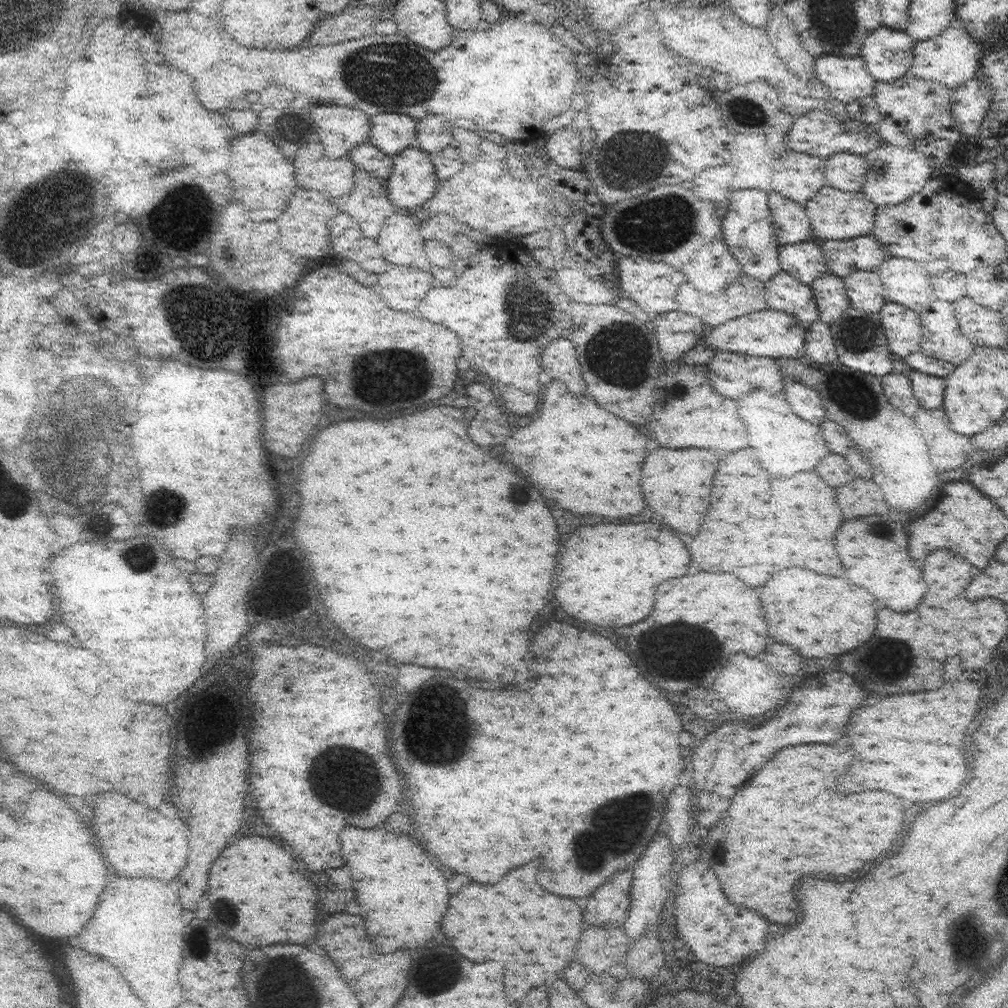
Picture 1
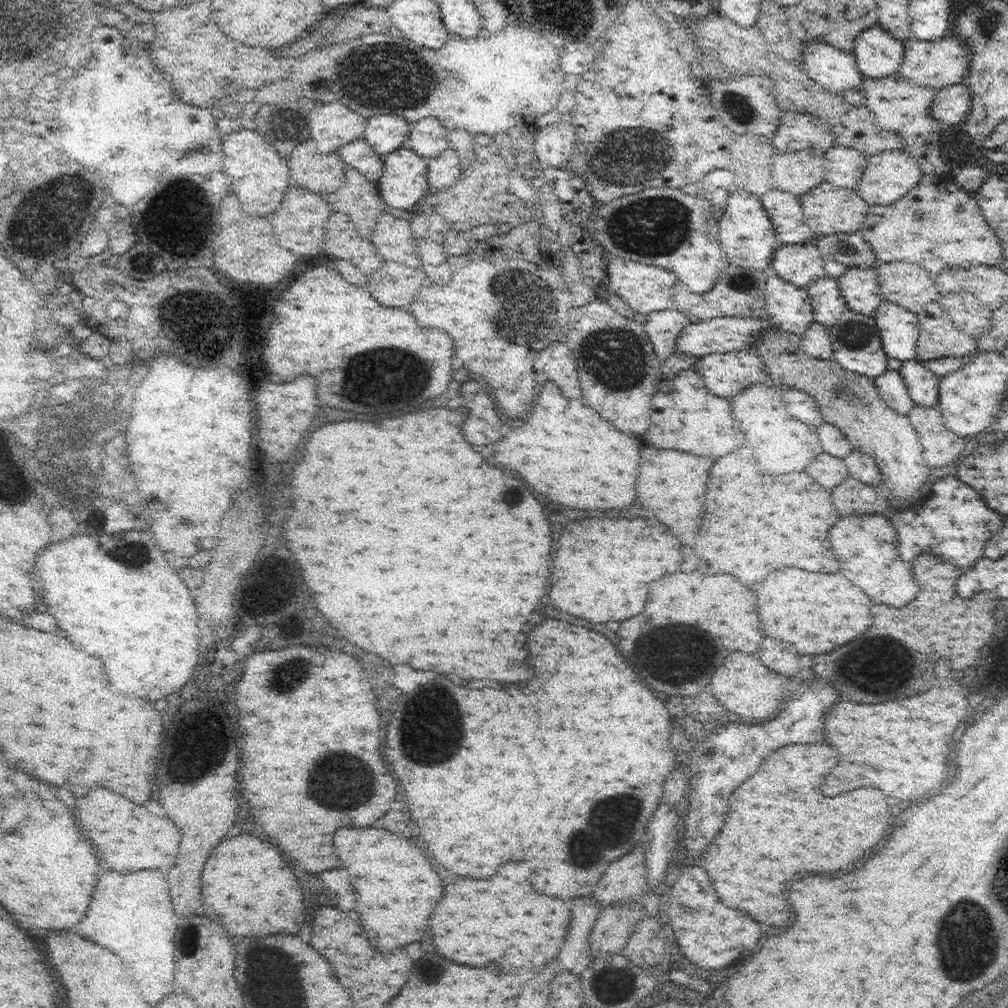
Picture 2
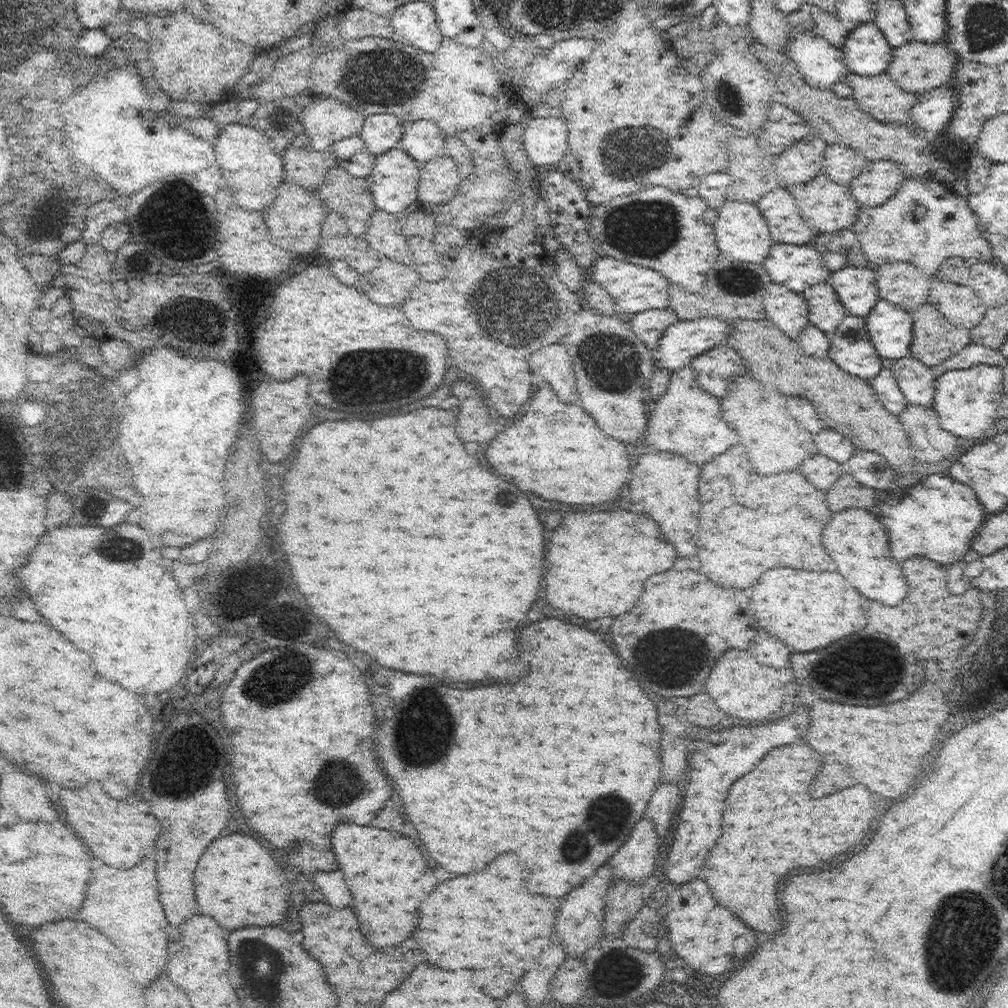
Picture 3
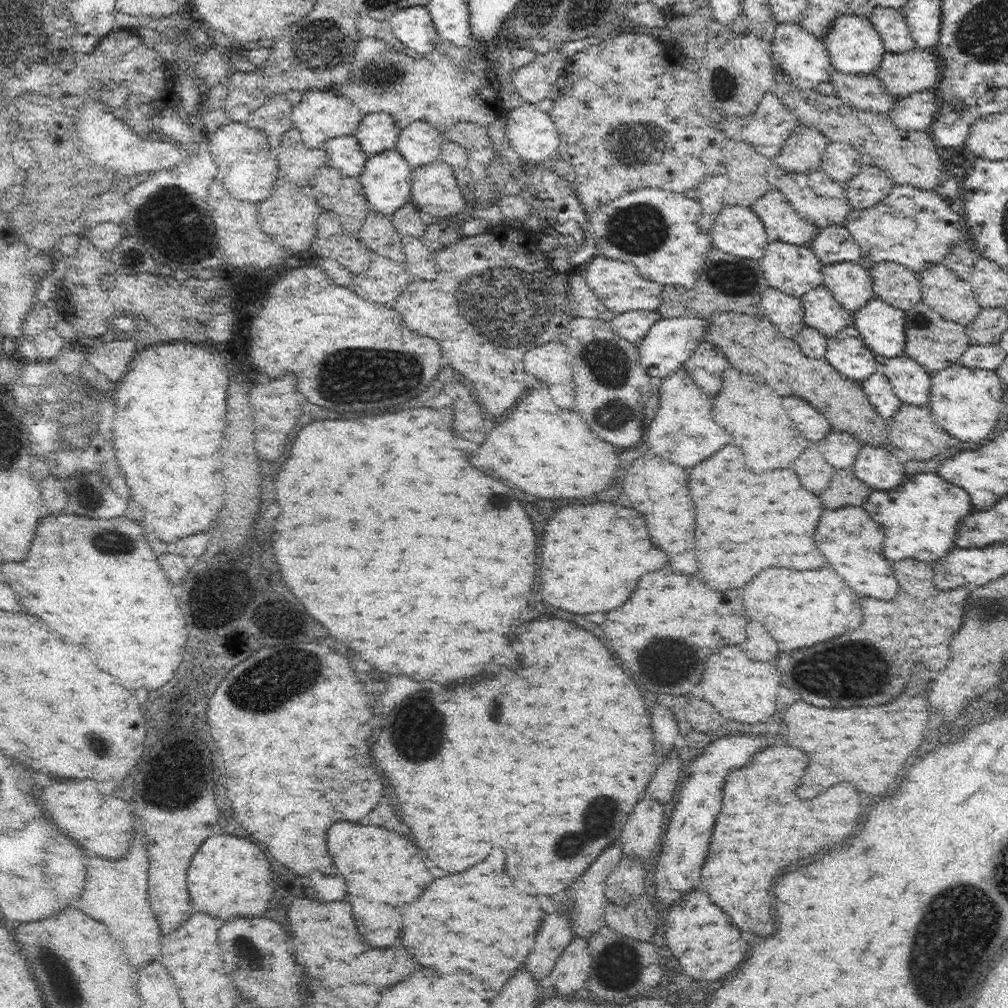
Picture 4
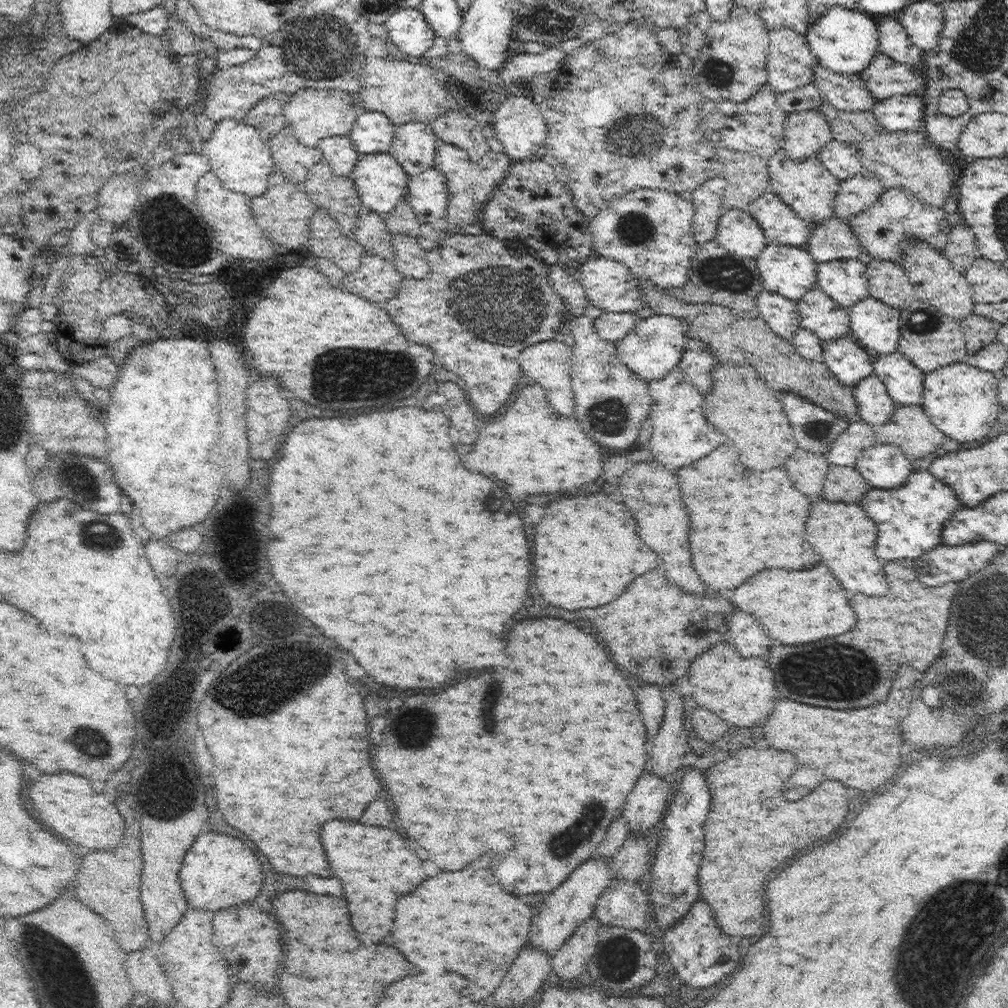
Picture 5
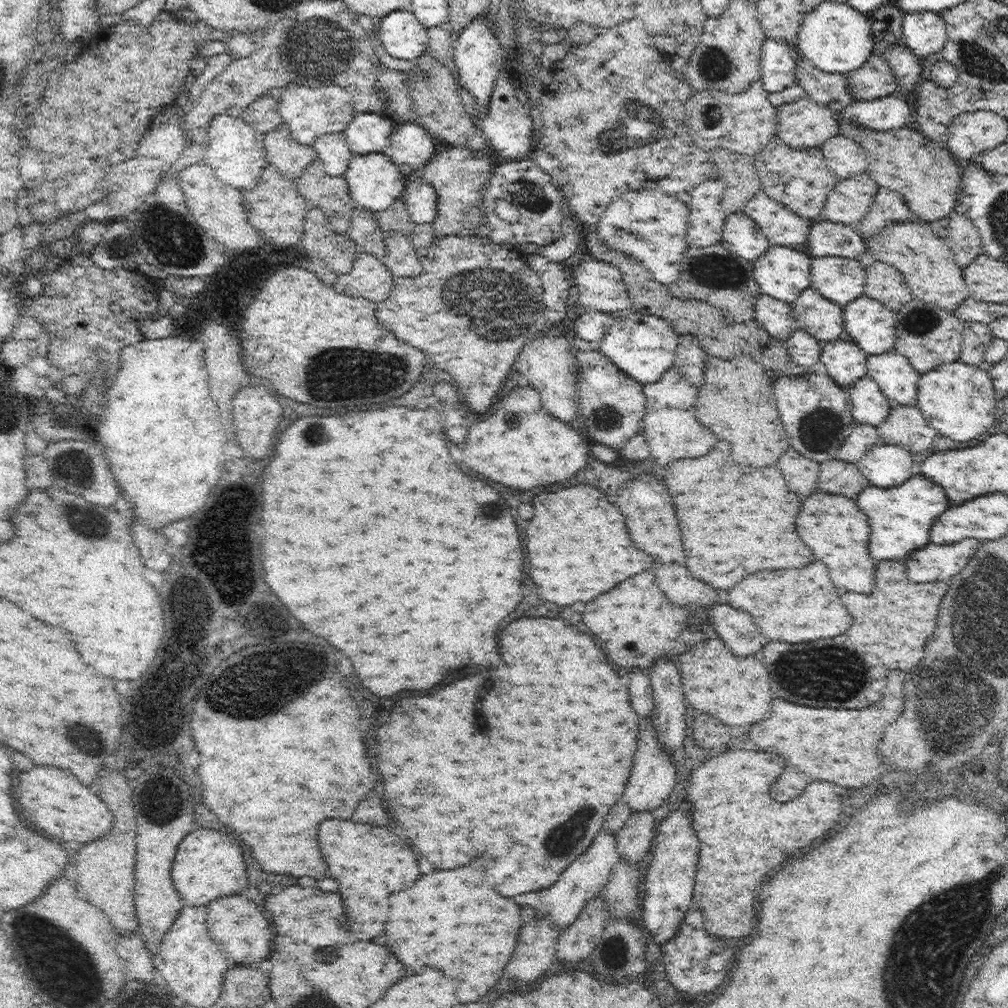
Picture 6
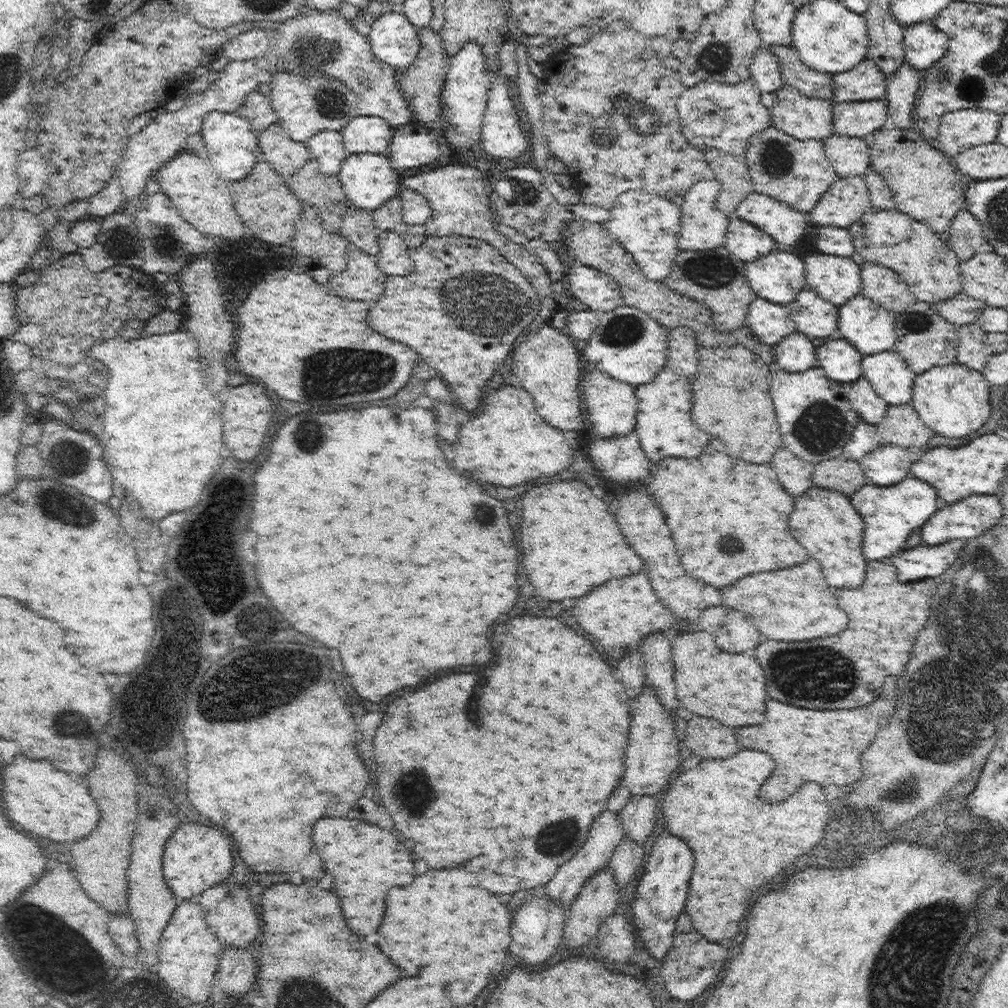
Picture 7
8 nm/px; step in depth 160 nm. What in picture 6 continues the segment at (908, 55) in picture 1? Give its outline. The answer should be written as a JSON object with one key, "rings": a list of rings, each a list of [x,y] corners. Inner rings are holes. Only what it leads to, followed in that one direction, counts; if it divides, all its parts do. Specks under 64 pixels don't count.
{"rings":[[[824,1],[809,8],[806,12],[806,18],[802,20],[798,31],[797,47],[800,52],[816,68],[827,73],[848,73],[850,71],[862,68],[862,65],[869,59],[873,52],[874,32],[868,14],[856,10],[847,2],[840,3],[836,1]]]}

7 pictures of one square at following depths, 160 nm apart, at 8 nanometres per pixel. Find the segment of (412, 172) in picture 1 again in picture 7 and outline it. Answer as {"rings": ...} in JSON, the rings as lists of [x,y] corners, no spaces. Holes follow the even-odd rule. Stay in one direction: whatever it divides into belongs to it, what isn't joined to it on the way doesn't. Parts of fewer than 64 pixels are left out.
{"rings":[[[360,153],[347,155],[339,172],[342,190],[348,198],[351,206],[372,209],[380,208],[386,200],[398,196],[401,189],[398,182],[398,174],[389,163],[387,153]]]}

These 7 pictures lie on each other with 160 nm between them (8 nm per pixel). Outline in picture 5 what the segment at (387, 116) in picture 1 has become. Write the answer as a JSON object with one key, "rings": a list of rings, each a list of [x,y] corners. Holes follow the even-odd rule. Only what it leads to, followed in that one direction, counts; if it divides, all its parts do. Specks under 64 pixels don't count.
{"rings":[[[359,110],[348,137],[360,155],[388,153],[396,127],[382,112]]]}

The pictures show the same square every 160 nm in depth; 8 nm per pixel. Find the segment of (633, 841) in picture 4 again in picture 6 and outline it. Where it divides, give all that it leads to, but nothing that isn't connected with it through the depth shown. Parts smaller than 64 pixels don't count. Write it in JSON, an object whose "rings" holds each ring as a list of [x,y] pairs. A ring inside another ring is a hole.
{"rings":[[[650,720],[640,722],[634,768],[632,768],[632,776],[630,776],[630,780],[626,784],[626,792],[624,792],[624,800],[628,802],[628,806],[634,812],[646,812],[659,807],[672,794],[672,788],[676,784],[678,763],[673,759],[673,755],[668,755],[663,749],[663,746],[658,742],[657,734],[654,734],[655,729],[652,730],[648,724],[650,724]]]}

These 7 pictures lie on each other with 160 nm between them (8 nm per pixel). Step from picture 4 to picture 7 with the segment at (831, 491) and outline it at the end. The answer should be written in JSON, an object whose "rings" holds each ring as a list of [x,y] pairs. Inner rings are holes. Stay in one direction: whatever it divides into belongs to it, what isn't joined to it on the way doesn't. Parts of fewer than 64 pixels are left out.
{"rings":[[[840,456],[815,465],[812,482],[814,486],[838,490],[846,496],[852,496],[858,488],[862,488],[868,482],[868,479],[859,461]]]}

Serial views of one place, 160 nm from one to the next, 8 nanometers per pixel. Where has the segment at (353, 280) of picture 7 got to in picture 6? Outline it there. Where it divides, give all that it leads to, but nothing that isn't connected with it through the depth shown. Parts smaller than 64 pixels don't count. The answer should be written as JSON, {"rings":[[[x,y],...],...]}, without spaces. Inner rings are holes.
{"rings":[[[354,250],[354,268],[352,272],[338,276],[334,290],[348,296],[378,300],[388,294],[388,288],[392,288],[390,280],[390,272],[384,264],[380,264],[378,258],[370,254],[356,254]]]}

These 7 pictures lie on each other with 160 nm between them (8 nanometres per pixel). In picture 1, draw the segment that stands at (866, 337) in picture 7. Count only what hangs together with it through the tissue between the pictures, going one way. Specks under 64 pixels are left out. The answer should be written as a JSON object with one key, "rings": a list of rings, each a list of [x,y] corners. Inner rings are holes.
{"rings":[[[886,301],[879,315],[888,346],[895,358],[906,358],[921,350],[923,330],[915,310]]]}

